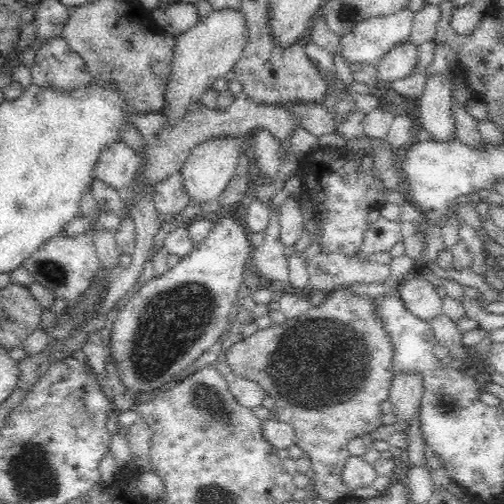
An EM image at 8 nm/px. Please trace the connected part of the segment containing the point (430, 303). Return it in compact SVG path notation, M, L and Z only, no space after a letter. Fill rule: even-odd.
M418 275L399 288L398 296L410 315L422 321L430 321L443 313L443 302L432 284Z

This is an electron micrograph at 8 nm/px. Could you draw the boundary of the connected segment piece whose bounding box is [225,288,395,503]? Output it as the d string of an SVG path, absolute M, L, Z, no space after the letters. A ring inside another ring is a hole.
M346 288L336 289L298 320L258 330L251 337L234 343L225 358L234 375L252 380L266 391L268 397L274 398L274 418L288 423L295 430L295 444L311 460L314 491L334 503L354 496L354 490L340 478L340 472L351 456L348 442L359 436L371 436L380 426L383 415L380 404L389 400L390 388L394 384L393 342L378 306L376 301L372 302L365 295ZM332 464L335 469L330 471Z

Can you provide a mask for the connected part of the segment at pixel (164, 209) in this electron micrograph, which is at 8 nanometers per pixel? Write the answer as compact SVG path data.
M179 172L160 180L153 190L154 202L159 214L165 218L180 214L191 204L184 191L182 177Z

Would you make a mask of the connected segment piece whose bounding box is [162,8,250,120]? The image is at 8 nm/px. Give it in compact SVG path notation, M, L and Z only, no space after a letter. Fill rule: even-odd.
M240 8L212 11L191 31L175 37L174 62L162 111L178 120L184 110L204 94L217 80L224 79L240 60L250 42L244 13Z

